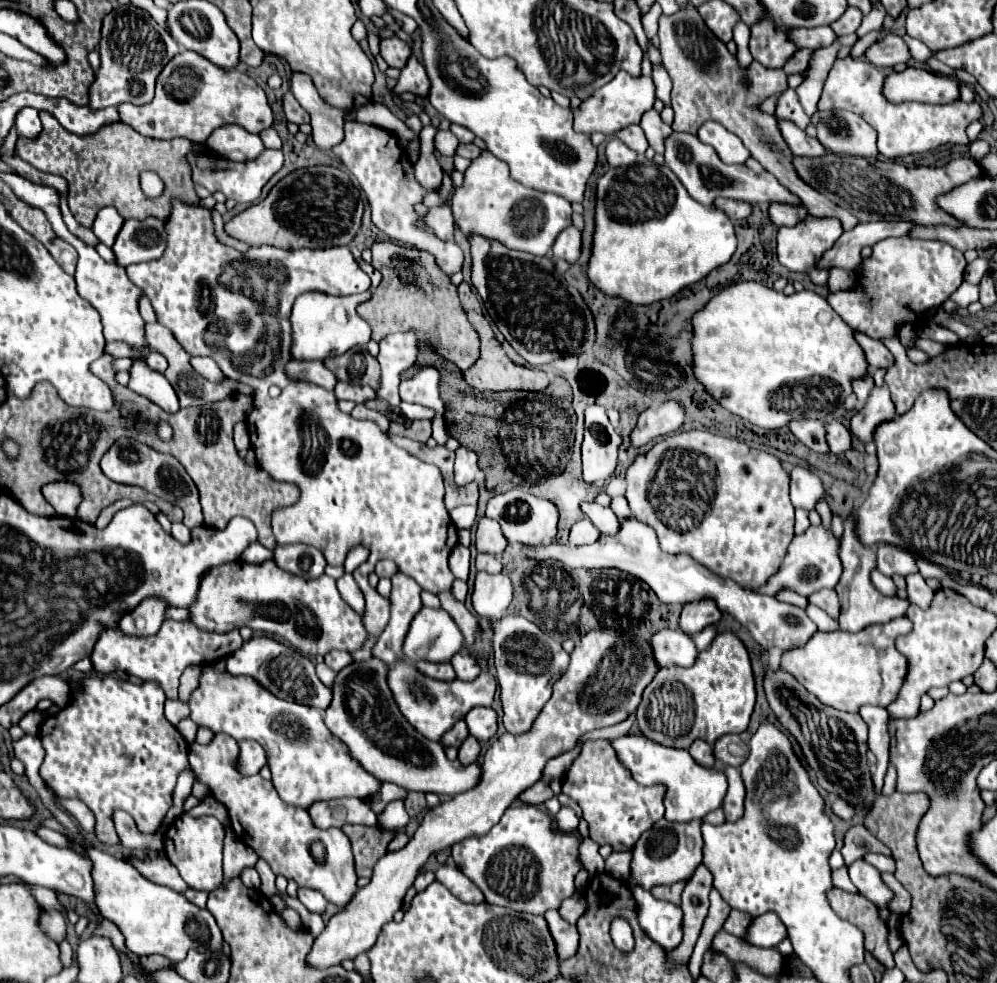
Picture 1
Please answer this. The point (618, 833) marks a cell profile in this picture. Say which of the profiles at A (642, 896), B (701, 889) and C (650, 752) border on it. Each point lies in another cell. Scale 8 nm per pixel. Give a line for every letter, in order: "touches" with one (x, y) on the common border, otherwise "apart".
A: apart
B: apart
C: touches (636, 780)

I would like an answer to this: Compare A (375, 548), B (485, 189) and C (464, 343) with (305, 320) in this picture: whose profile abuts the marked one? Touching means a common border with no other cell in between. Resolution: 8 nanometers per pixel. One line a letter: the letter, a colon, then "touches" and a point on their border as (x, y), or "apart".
A: touches (305, 293)
B: apart
C: touches (363, 317)

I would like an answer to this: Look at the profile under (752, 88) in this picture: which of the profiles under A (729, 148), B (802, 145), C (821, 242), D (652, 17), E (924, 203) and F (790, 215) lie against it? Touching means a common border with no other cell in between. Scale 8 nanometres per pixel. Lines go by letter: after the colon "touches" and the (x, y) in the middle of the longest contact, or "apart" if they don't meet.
A: touches (727, 130)
B: touches (784, 139)
C: touches (829, 216)
D: touches (658, 23)
E: touches (821, 193)
F: touches (805, 207)

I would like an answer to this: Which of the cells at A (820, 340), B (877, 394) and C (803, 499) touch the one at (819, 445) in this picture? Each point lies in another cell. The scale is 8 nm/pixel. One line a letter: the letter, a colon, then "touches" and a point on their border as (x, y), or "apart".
A: touches (806, 418)
B: apart
C: apart

